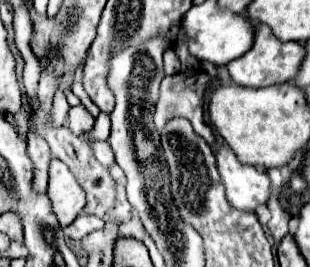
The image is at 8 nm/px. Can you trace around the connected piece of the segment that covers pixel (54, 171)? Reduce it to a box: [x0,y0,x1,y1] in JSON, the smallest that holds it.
[48,160,86,228]

